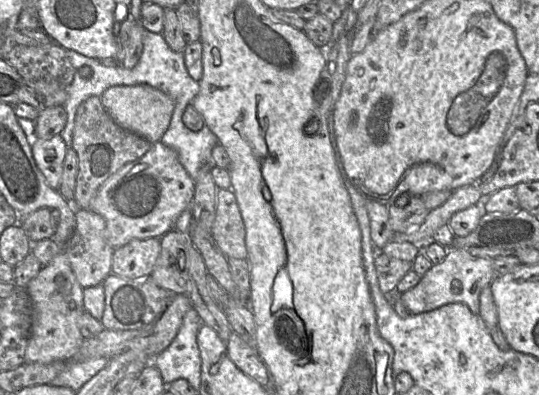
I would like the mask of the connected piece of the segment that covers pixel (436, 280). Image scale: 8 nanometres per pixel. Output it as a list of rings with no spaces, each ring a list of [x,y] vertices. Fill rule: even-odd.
[[[448,248],[444,260],[432,265],[416,286],[399,294],[399,297],[411,314],[429,312],[446,304],[461,302],[478,315],[480,293],[495,277],[492,259],[474,257],[463,250]]]

